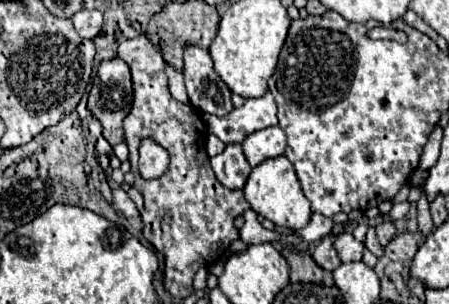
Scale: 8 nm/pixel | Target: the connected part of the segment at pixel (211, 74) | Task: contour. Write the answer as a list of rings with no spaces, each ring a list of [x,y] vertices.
[[[195,45],[187,47],[183,77],[191,105],[195,109],[203,113],[213,113],[217,117],[229,115],[233,111],[231,91],[215,73],[209,51]]]

